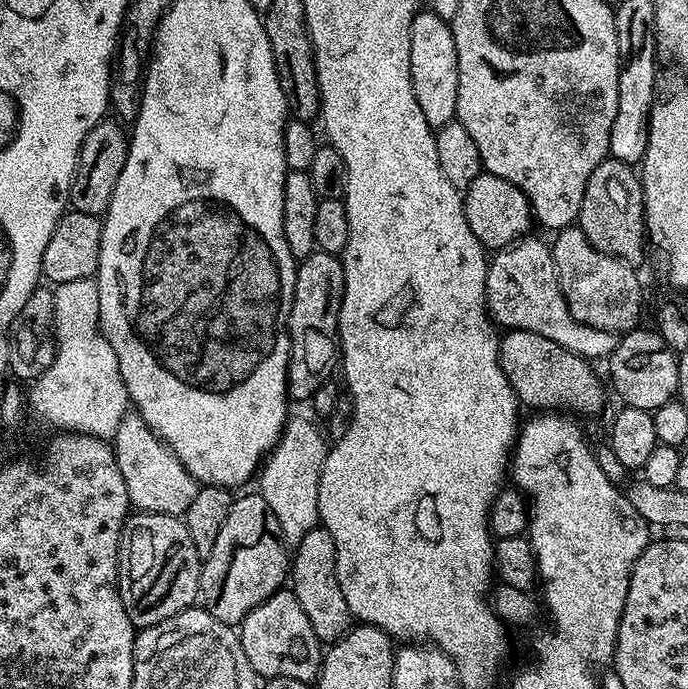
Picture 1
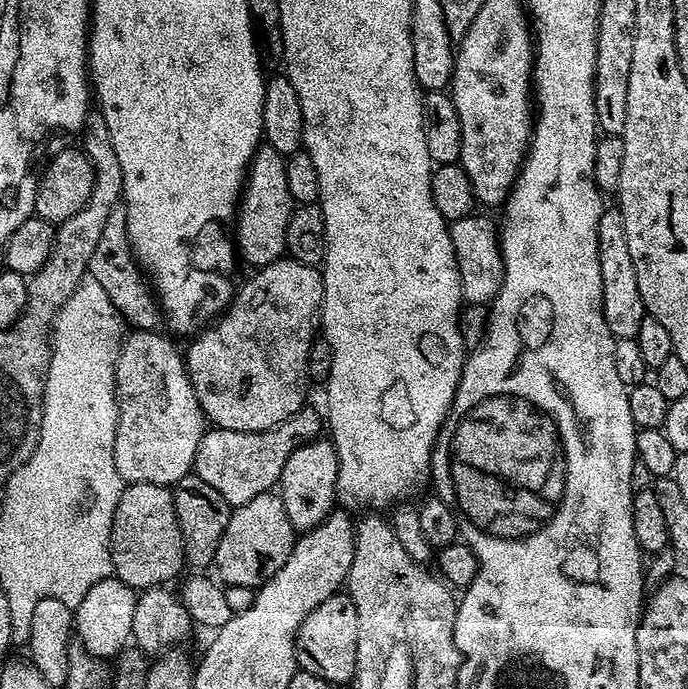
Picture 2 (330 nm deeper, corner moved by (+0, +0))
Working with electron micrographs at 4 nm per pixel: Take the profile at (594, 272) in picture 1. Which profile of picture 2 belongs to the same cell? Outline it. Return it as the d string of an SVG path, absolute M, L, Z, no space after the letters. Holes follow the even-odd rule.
M606 210L600 215L598 222L598 258L602 266L602 310L606 318L606 326L610 326L612 335L617 340L635 340L638 325L646 315L642 294L638 294L638 278L634 274L634 262L630 262L630 246L626 246L626 226L622 222L619 210Z

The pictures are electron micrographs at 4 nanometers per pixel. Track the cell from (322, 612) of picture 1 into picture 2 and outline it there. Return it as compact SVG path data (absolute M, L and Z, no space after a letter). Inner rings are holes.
M317 438L301 444L286 458L278 483L278 495L286 506L286 518L290 518L297 533L303 534L318 526L337 507L335 478L339 469L340 459L328 438Z

